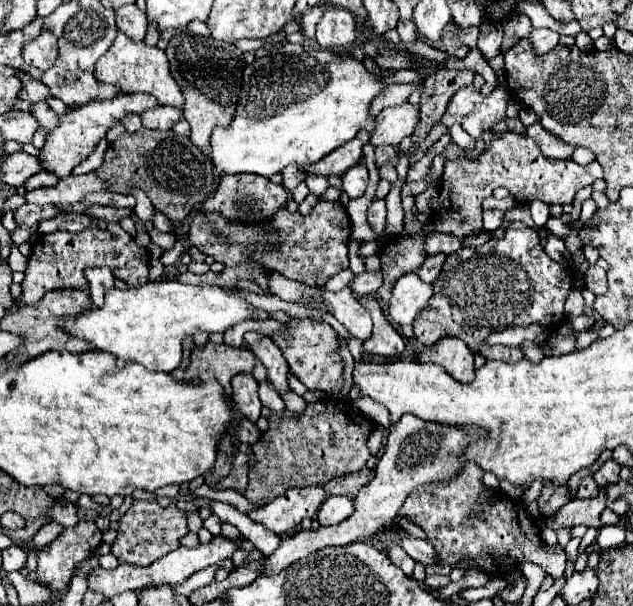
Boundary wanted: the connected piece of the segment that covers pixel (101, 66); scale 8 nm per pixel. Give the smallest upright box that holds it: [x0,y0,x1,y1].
[93,31,185,109]

